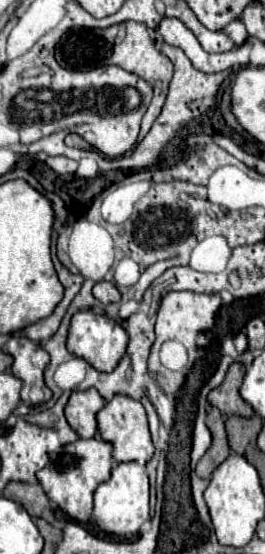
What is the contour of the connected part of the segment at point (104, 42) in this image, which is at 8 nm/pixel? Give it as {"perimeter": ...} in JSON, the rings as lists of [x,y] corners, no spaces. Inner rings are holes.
{"perimeter":[[[126,21],[120,25],[106,27],[106,29],[74,29],[72,33],[66,33],[62,37],[62,41],[56,45],[54,55],[68,69],[94,69],[94,67],[102,67],[102,65],[118,65],[130,73],[136,73],[144,81],[154,83],[154,99],[142,119],[140,141],[146,137],[146,133],[150,131],[152,123],[160,115],[160,109],[166,101],[168,83],[172,79],[172,61],[156,49],[144,23]]]}

